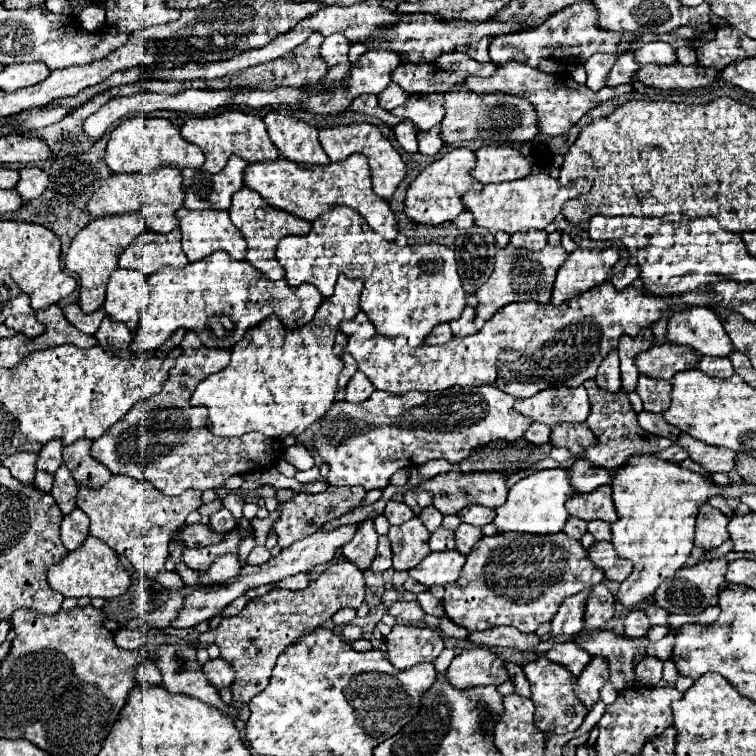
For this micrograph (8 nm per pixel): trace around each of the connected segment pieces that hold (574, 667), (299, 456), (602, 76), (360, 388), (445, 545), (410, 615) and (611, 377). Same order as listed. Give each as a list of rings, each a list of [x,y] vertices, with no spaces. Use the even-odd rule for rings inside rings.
[[[574,641],[570,643],[560,643],[556,645],[552,651],[548,651],[544,657],[548,657],[554,663],[560,663],[564,667],[568,667],[572,671],[574,677],[578,677],[584,667],[588,665],[588,661],[592,661],[592,655],[586,653],[584,649],[580,649],[578,645],[574,645]]]
[[[292,445],[292,447],[284,449],[282,459],[288,461],[288,463],[292,463],[298,471],[306,471],[306,469],[312,469],[314,467],[312,455],[304,447],[300,447],[300,445]]]
[[[596,53],[592,55],[584,67],[588,73],[586,79],[586,87],[590,87],[592,91],[598,91],[602,87],[606,87],[606,79],[608,79],[608,69],[612,69],[612,61],[618,57],[620,53]]]
[[[356,371],[354,377],[346,385],[346,401],[362,403],[372,395],[372,391],[374,391],[374,385],[368,381],[368,377],[364,377],[364,373]]]
[[[438,527],[430,537],[430,549],[432,551],[450,551],[450,549],[454,549],[454,531]]]
[[[396,601],[390,609],[390,615],[394,615],[396,619],[402,619],[404,623],[422,623],[424,619],[424,611],[418,605],[418,601]]]
[[[612,351],[600,365],[598,375],[596,375],[596,383],[600,389],[606,391],[620,391],[620,367],[618,367],[618,353]]]

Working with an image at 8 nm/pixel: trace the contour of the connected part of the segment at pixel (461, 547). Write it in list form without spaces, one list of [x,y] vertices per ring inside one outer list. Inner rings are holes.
[[[462,523],[462,525],[456,529],[456,549],[458,549],[460,553],[468,555],[480,537],[482,537],[482,529],[480,529],[480,527]]]

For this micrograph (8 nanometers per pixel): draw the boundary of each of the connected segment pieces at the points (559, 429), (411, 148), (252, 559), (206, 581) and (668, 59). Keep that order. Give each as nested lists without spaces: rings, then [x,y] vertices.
[[[586,423],[580,425],[554,425],[552,429],[552,445],[566,447],[574,457],[582,457],[588,447],[596,443],[594,433]]]
[[[402,121],[402,123],[398,123],[394,129],[394,137],[396,137],[396,141],[400,143],[400,147],[404,149],[404,151],[408,151],[408,153],[418,153],[418,141],[416,141],[416,127],[414,125],[410,125],[408,121]]]
[[[256,545],[254,551],[252,551],[250,557],[248,557],[248,563],[250,563],[250,565],[262,565],[262,563],[266,563],[268,559],[270,559],[270,551],[268,551],[266,547]]]
[[[222,555],[216,559],[216,563],[206,571],[200,573],[200,583],[202,585],[214,585],[214,583],[224,583],[232,577],[236,577],[240,571],[236,555]]]
[[[644,43],[636,53],[634,53],[636,61],[640,65],[646,63],[654,63],[654,65],[672,65],[676,63],[676,47],[672,47],[670,43]]]

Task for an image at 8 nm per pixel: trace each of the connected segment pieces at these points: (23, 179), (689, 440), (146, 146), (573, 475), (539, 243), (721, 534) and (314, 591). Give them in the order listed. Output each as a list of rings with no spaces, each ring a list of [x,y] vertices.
[[[26,167],[20,171],[20,181],[16,185],[16,191],[24,201],[32,201],[44,193],[48,187],[48,175],[42,169]]]
[[[682,433],[676,443],[682,445],[684,449],[688,449],[690,459],[694,459],[698,465],[702,465],[710,473],[716,473],[716,471],[730,473],[734,469],[736,453],[730,451],[730,449],[720,449],[720,447],[704,445],[702,441],[696,441],[694,437],[688,437],[686,433]]]
[[[132,117],[120,123],[108,141],[106,163],[112,173],[148,173],[160,167],[192,167],[198,169],[204,163],[204,153],[198,145],[192,145],[182,139],[180,129],[176,129],[168,119],[160,117]]]
[[[578,459],[570,467],[570,479],[572,479],[572,485],[576,487],[578,493],[590,493],[602,485],[610,485],[612,473],[608,469],[600,469],[600,467],[590,465],[590,461],[586,461],[586,459]]]
[[[528,229],[528,231],[520,231],[514,233],[510,237],[510,245],[516,249],[528,249],[528,251],[540,251],[546,247],[546,233],[544,231],[536,231],[536,229]]]
[[[702,505],[698,519],[696,519],[696,535],[694,545],[708,551],[714,547],[720,547],[728,539],[728,517],[714,509],[712,505]]]
[[[338,561],[332,563],[328,571],[322,573],[316,581],[310,581],[306,589],[272,589],[270,593],[248,601],[236,617],[222,619],[214,631],[202,633],[198,637],[198,647],[220,647],[220,657],[226,659],[236,673],[236,679],[232,683],[232,699],[238,703],[248,703],[268,685],[278,655],[284,653],[284,649],[292,645],[292,641],[298,641],[300,637],[312,633],[312,629],[318,629],[342,607],[358,609],[364,601],[364,593],[364,577],[356,569],[356,565]]]

